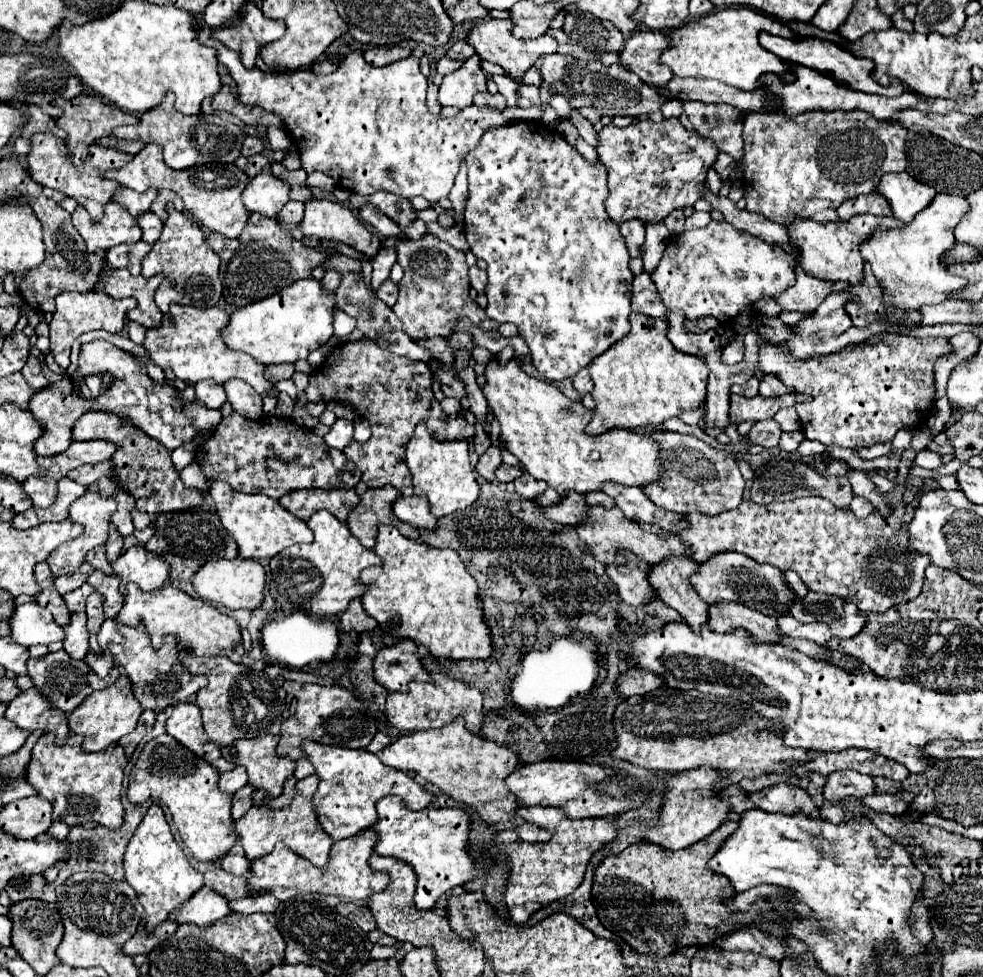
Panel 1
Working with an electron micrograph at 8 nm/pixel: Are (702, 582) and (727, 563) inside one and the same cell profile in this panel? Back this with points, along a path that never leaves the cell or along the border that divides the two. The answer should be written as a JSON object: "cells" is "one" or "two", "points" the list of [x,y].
{"cells":"one","points":[[713,569]]}

